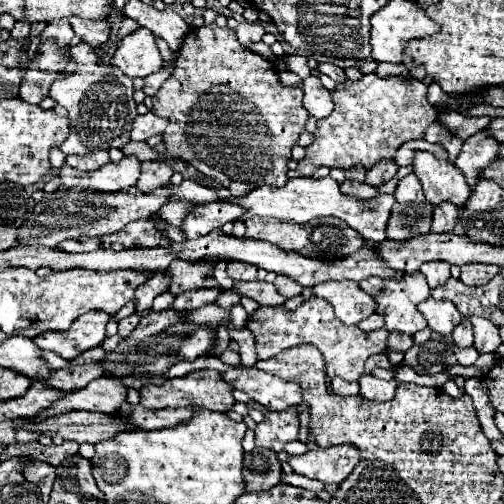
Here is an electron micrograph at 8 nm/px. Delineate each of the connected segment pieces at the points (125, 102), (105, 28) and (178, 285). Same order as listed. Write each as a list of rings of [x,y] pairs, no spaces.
[[[73,72],[59,74],[49,88],[49,98],[65,106],[69,112],[69,122],[73,124],[69,138],[59,146],[65,154],[85,156],[97,150],[123,148],[131,142],[129,128],[137,114],[137,104],[133,100],[133,82],[125,74],[103,76],[99,72]]]
[[[73,18],[73,20],[69,20],[69,24],[73,26],[75,34],[77,34],[83,42],[87,42],[87,44],[91,44],[91,46],[101,46],[103,42],[109,40],[111,26],[109,26],[107,22],[103,22],[103,20],[95,20],[95,22],[93,22],[93,20]]]
[[[173,260],[167,272],[171,274],[171,284],[169,292],[171,294],[181,294],[187,290],[199,290],[199,288],[219,288],[217,280],[213,278],[213,268],[215,264],[209,260],[199,260],[199,262],[185,262],[185,260]]]

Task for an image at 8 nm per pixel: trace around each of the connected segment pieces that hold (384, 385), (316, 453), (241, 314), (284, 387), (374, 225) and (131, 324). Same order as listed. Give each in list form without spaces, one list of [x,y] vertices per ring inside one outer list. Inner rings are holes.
[[[361,376],[359,380],[361,384],[361,396],[365,396],[367,400],[391,400],[395,396],[397,390],[397,380],[377,380],[375,376]]]
[[[353,444],[315,448],[301,456],[291,456],[289,464],[297,474],[321,480],[323,484],[341,484],[357,466],[359,452]]]
[[[241,304],[233,306],[233,310],[231,310],[231,322],[233,322],[233,326],[235,326],[237,330],[245,328],[245,324],[247,324],[247,312],[243,310]]]
[[[255,366],[251,368],[231,368],[221,374],[223,380],[237,390],[249,394],[251,400],[265,406],[267,410],[287,410],[291,406],[301,404],[301,388],[299,384],[285,382],[267,374]]]
[[[327,176],[327,178],[289,178],[285,186],[269,186],[263,184],[259,188],[253,188],[249,192],[245,192],[243,196],[231,196],[227,202],[237,204],[241,208],[245,208],[247,212],[241,216],[241,220],[253,218],[253,216],[267,216],[267,218],[277,218],[283,222],[297,222],[297,224],[305,224],[309,220],[321,218],[321,216],[337,216],[341,220],[345,220],[351,228],[355,228],[365,240],[373,240],[373,242],[383,242],[385,240],[385,224],[391,212],[391,204],[393,204],[393,196],[391,194],[379,194],[377,200],[371,200],[369,204],[355,200],[353,196],[347,196],[339,190],[339,184]]]
[[[131,314],[131,316],[127,316],[127,318],[123,318],[121,322],[119,322],[119,336],[121,338],[127,338],[129,334],[131,334],[131,330],[139,324],[139,314]]]

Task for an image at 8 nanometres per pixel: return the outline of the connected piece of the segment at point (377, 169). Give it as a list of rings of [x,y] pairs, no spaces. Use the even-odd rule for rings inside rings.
[[[385,158],[385,160],[379,160],[373,168],[367,170],[367,178],[365,182],[371,184],[371,186],[379,186],[387,180],[391,180],[395,174],[397,174],[399,166],[395,164],[395,158]]]

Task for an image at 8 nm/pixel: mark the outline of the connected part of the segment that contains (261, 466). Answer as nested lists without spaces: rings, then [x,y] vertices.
[[[255,448],[245,454],[245,492],[263,492],[281,482],[281,462],[277,452]]]

